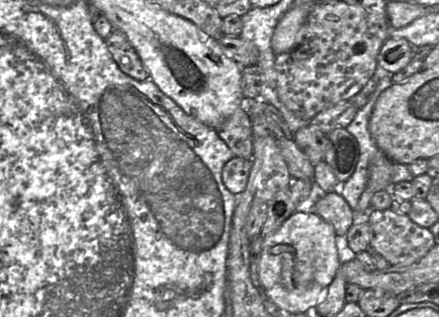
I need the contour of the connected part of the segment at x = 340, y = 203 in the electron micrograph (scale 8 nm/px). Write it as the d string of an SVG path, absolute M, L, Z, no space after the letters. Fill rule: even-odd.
M336 191L320 195L315 202L314 213L330 223L339 236L347 234L356 216L348 202Z

